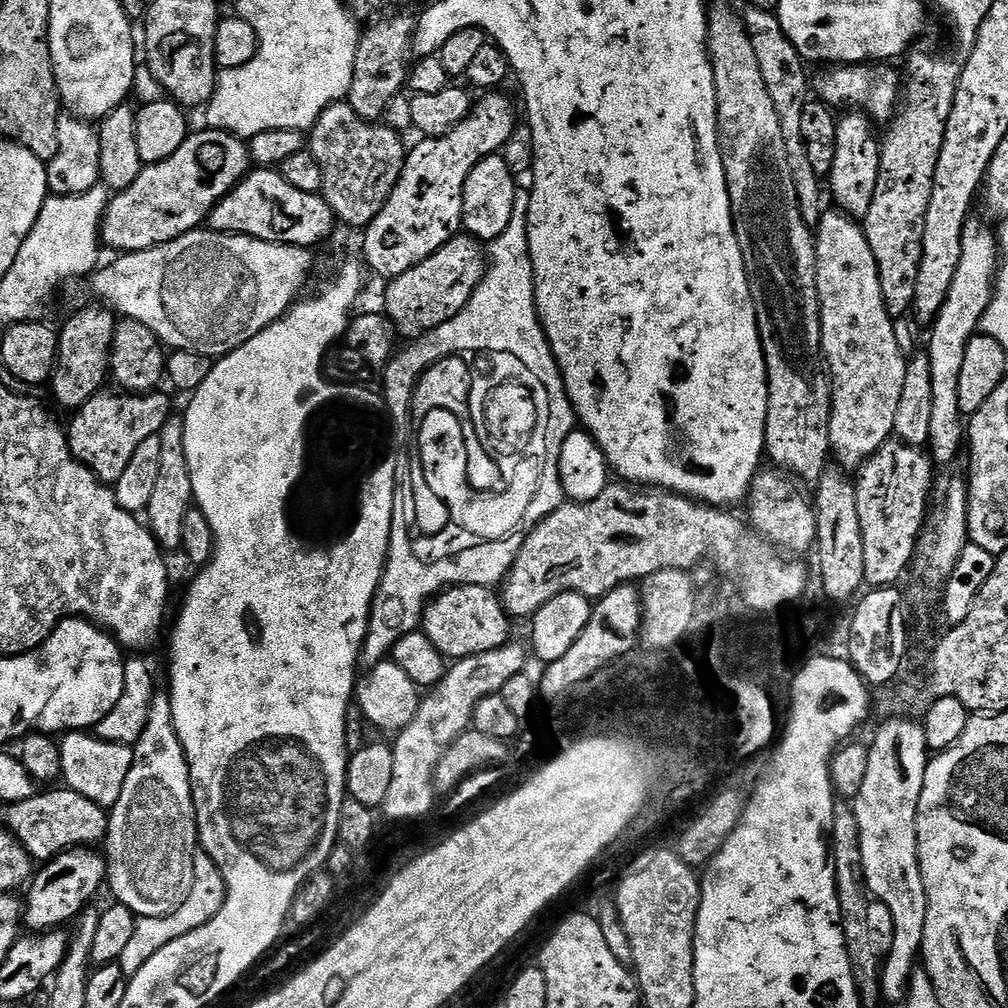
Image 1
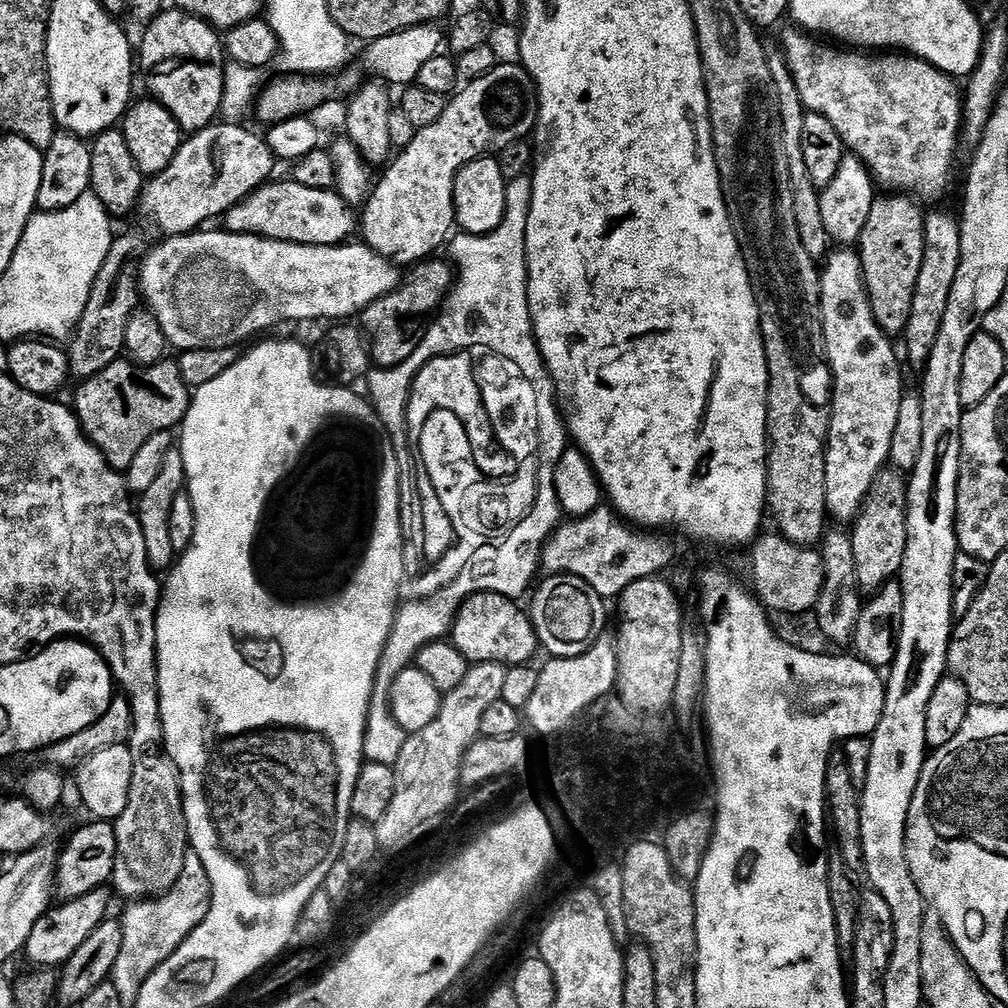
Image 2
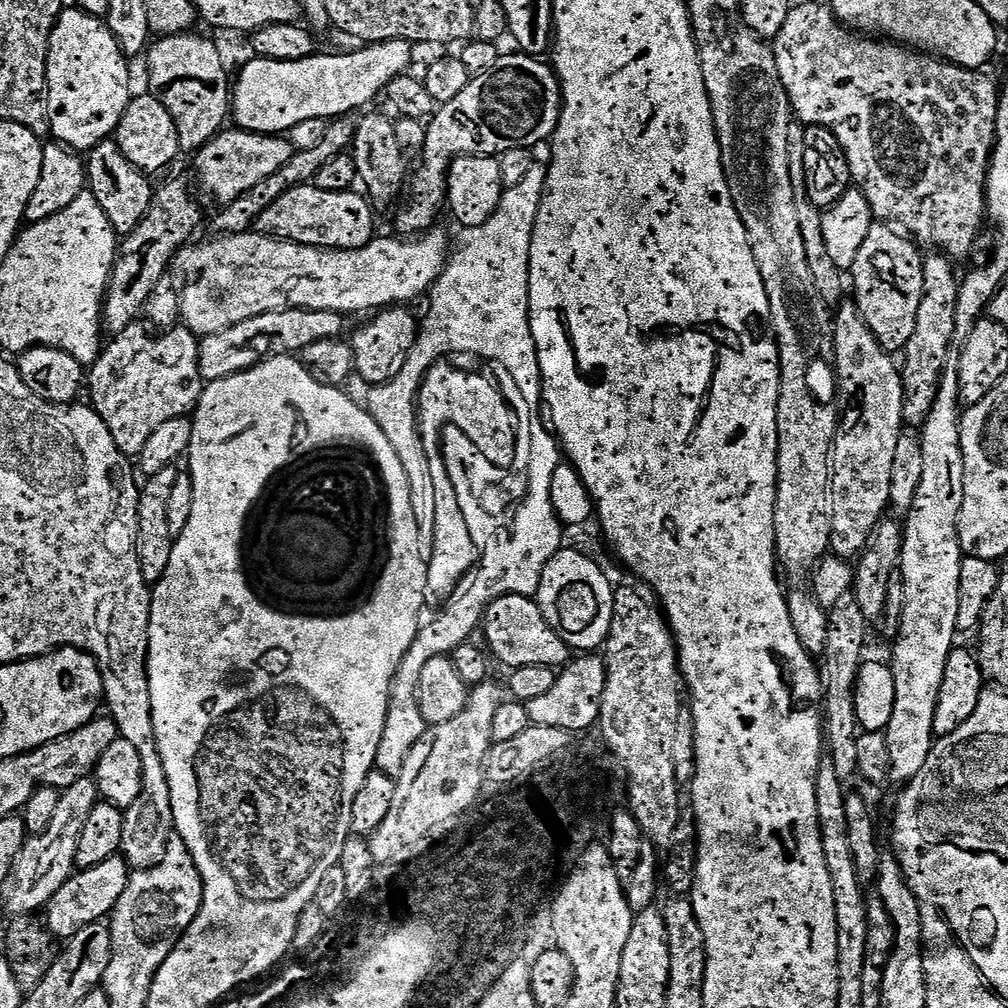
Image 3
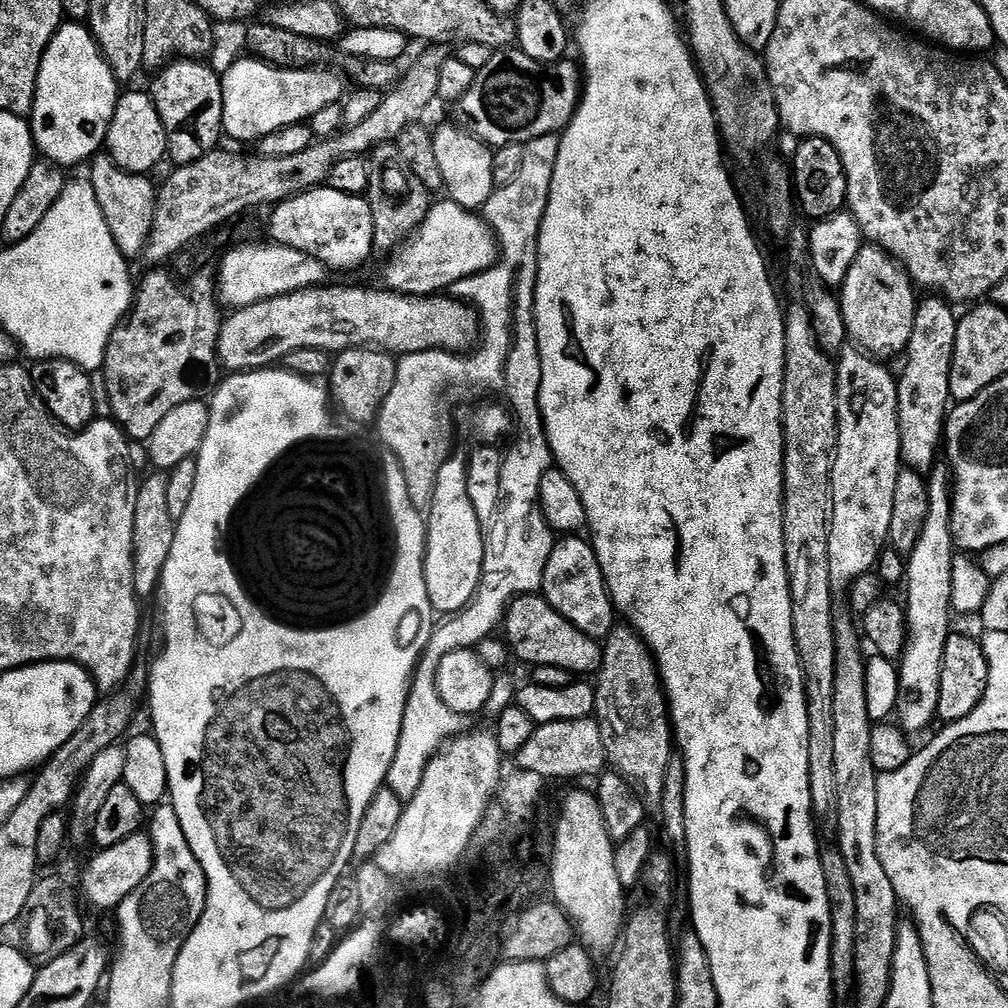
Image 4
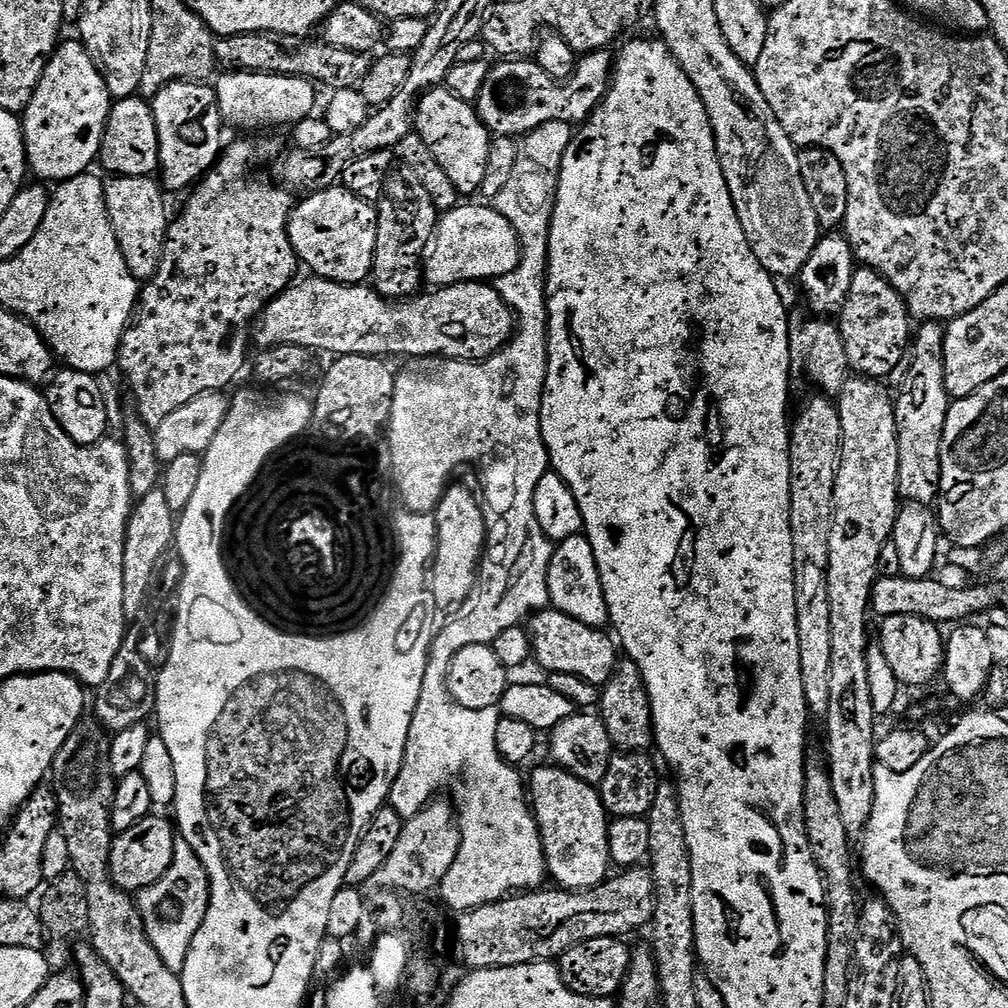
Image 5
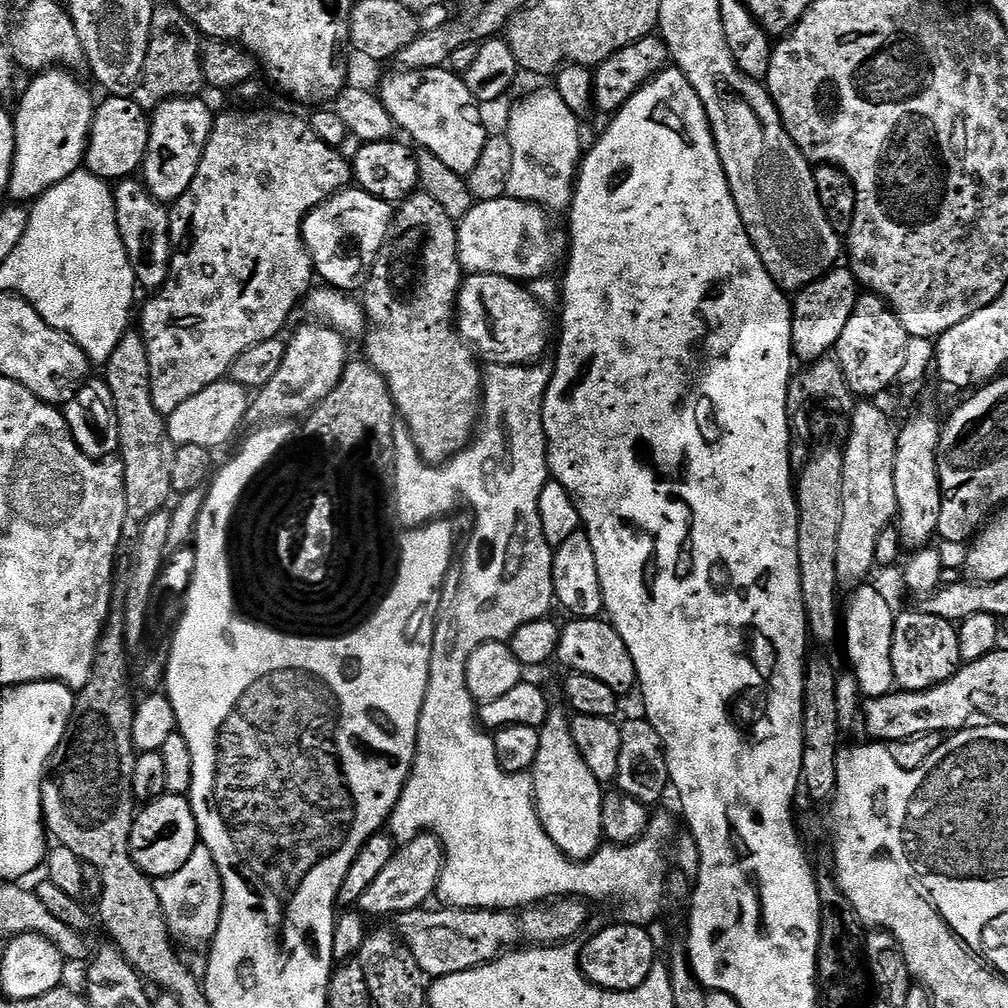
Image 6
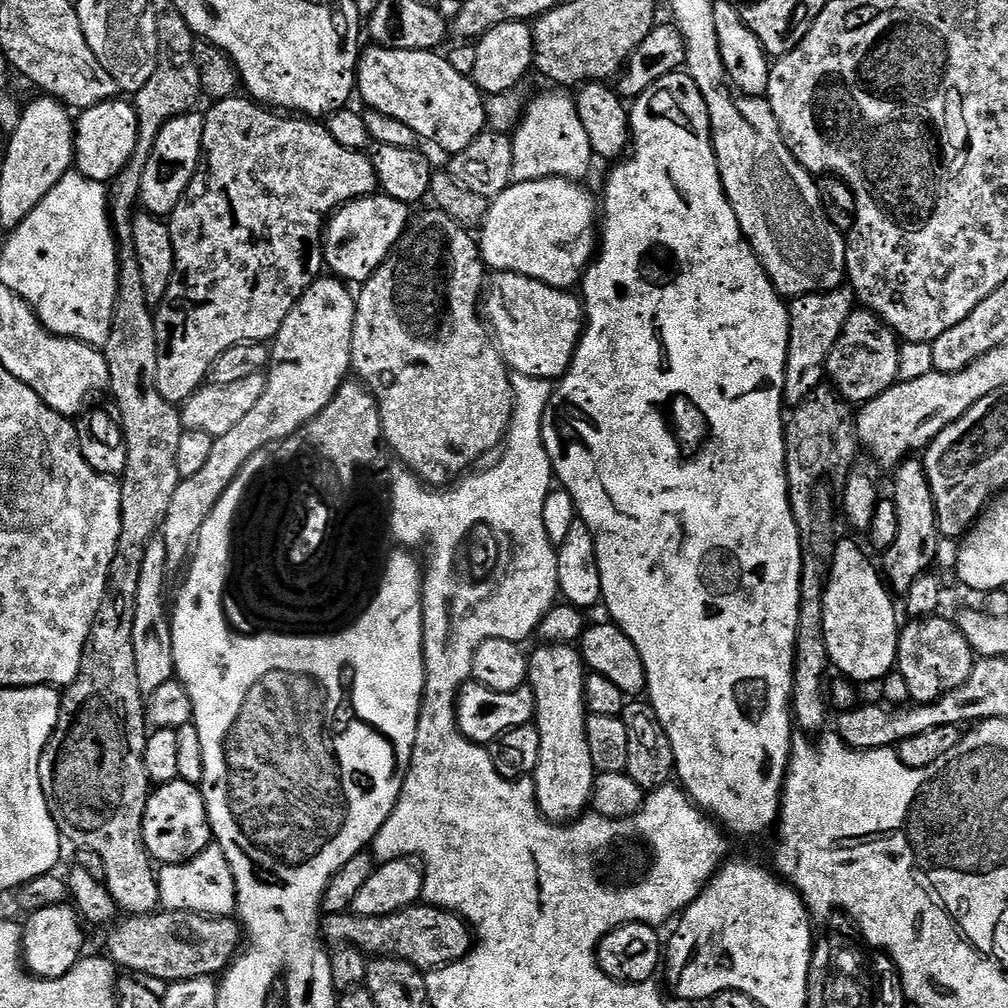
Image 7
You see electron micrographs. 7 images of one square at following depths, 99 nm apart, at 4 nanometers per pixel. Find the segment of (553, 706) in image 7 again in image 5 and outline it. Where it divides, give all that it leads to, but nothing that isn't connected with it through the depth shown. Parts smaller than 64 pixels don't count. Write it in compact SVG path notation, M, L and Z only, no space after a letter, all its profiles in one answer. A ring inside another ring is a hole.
M559 766L548 768L533 767L530 774L536 778L536 790L529 791L530 806L536 823L540 827L540 839L543 842L545 867L547 873L566 890L581 891L595 888L604 882L609 875L608 864L612 859L609 854L608 826L610 818L599 791L573 772L567 772Z

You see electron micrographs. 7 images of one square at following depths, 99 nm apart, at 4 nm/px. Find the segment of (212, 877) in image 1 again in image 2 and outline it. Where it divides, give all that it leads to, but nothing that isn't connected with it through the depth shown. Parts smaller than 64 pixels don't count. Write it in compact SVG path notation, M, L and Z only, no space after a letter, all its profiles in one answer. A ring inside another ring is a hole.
M191 850L186 854L178 882L169 892L127 905L129 908L125 910L124 917L120 916L118 920L122 930L122 948L110 977L124 1006L135 1005L146 978L150 978L158 965L166 962L166 958L170 958L170 954L174 954L178 946L182 946L186 937L206 918L211 905L212 887L206 866L202 866L202 858L198 858L198 854Z

